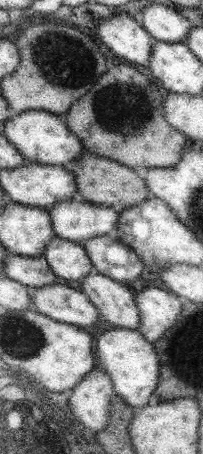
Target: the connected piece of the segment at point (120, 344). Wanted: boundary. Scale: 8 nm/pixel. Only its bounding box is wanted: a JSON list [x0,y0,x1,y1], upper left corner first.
[96,327,160,409]

